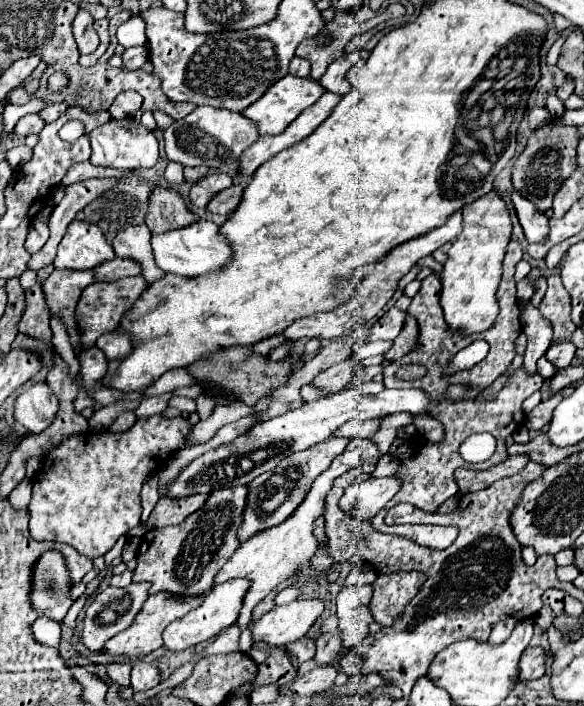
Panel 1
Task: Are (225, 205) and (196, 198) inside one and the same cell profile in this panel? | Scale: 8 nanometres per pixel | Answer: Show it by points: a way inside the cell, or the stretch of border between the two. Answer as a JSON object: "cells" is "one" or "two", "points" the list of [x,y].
{"cells":"two","points":[[207,208],[208,203],[220,191],[232,187],[236,182]]}

